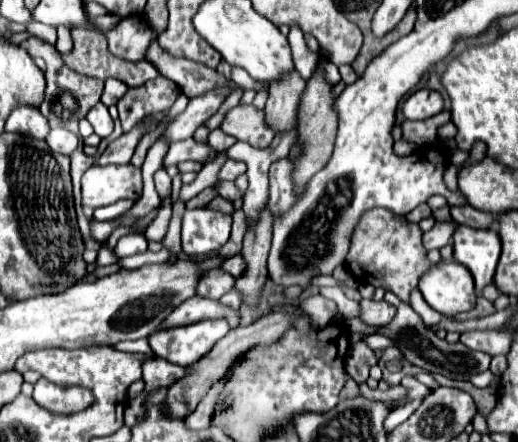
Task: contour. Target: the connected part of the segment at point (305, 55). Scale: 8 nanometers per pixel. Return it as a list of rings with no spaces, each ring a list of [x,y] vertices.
[[[291,28],[289,32],[289,44],[291,44],[291,52],[293,52],[293,62],[297,72],[307,80],[311,78],[313,70],[315,70],[315,62],[317,62],[317,54],[313,50],[309,50],[309,46],[303,40],[303,32],[299,28]]]

